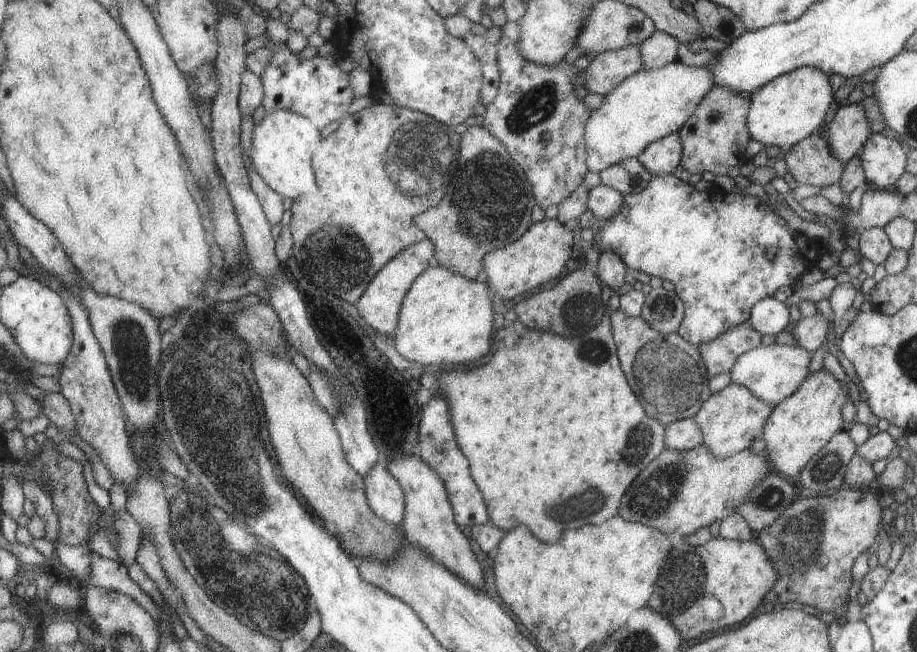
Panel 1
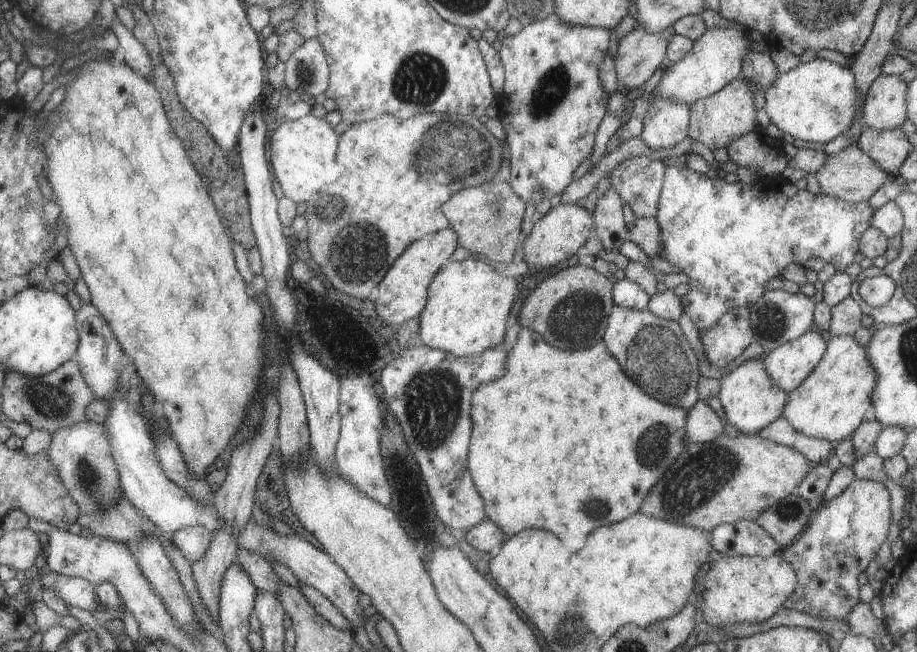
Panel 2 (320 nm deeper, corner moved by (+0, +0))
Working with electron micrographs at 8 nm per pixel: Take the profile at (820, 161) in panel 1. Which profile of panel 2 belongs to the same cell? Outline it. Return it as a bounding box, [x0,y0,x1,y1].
[815,144,897,203]

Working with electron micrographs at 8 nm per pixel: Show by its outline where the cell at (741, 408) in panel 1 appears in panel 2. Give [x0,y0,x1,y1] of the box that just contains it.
[716,357,787,436]

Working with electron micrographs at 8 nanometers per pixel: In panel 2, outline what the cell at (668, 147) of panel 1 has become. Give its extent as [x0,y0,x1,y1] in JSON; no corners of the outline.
[639,99,690,150]

